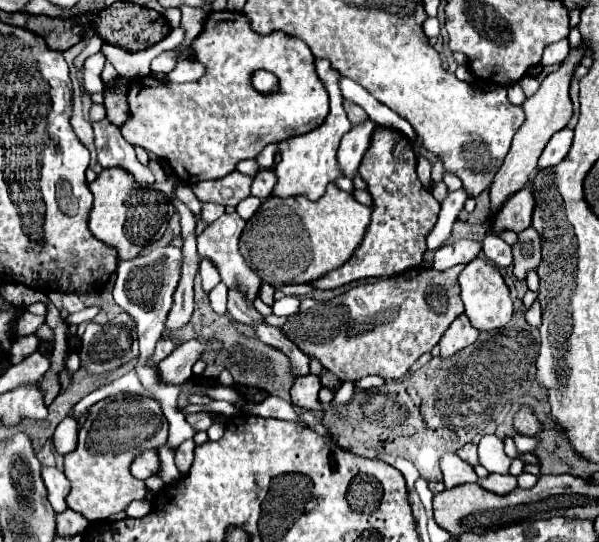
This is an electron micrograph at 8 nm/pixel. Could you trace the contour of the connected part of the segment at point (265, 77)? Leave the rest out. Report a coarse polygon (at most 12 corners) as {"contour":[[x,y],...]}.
{"contour":[[258,70],[254,88],[268,94],[276,88],[278,78],[272,72]]}

